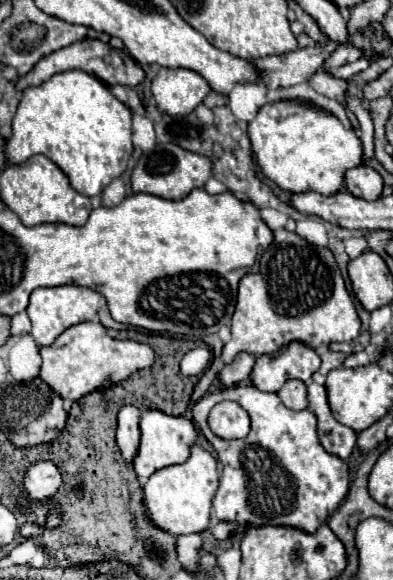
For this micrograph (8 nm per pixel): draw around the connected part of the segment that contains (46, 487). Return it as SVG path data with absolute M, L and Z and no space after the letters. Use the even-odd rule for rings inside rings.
M34 462L24 476L22 482L22 496L34 504L46 504L50 498L56 496L58 488L62 486L62 474L52 462Z

